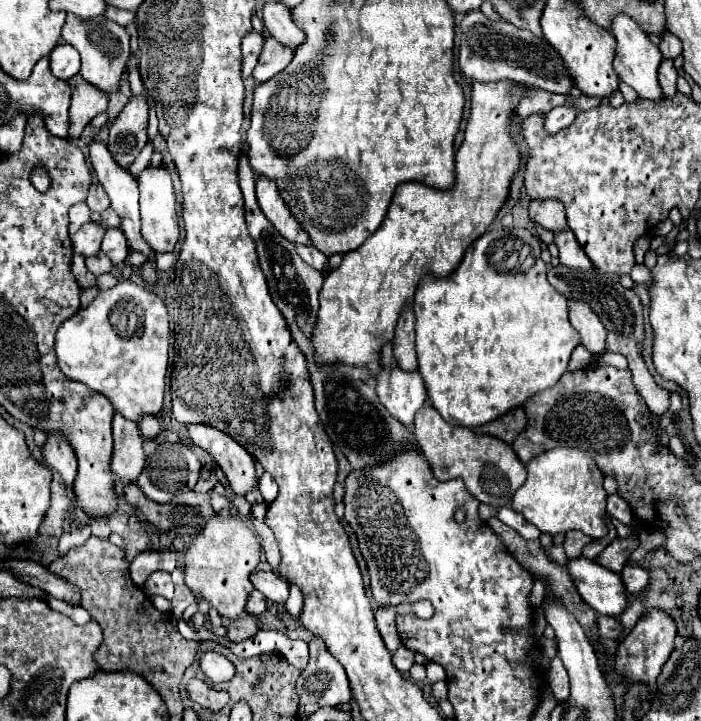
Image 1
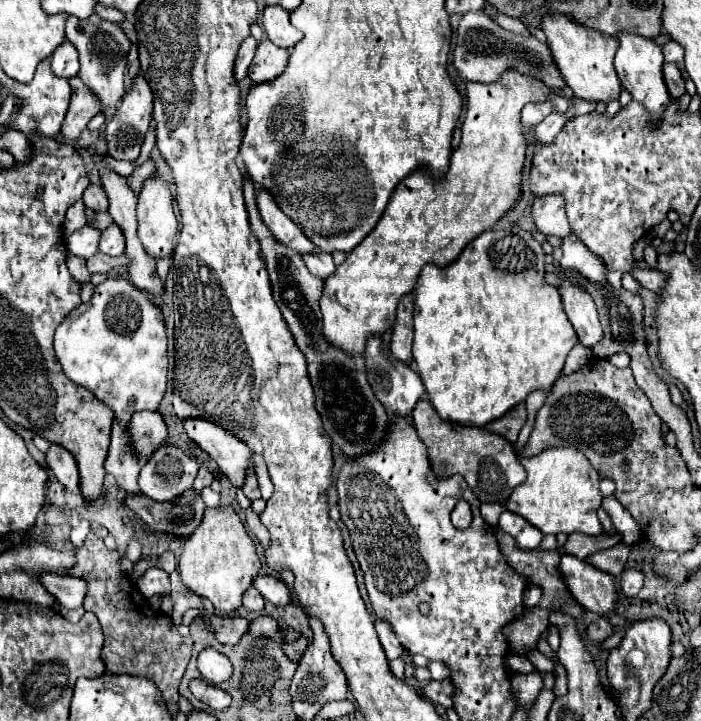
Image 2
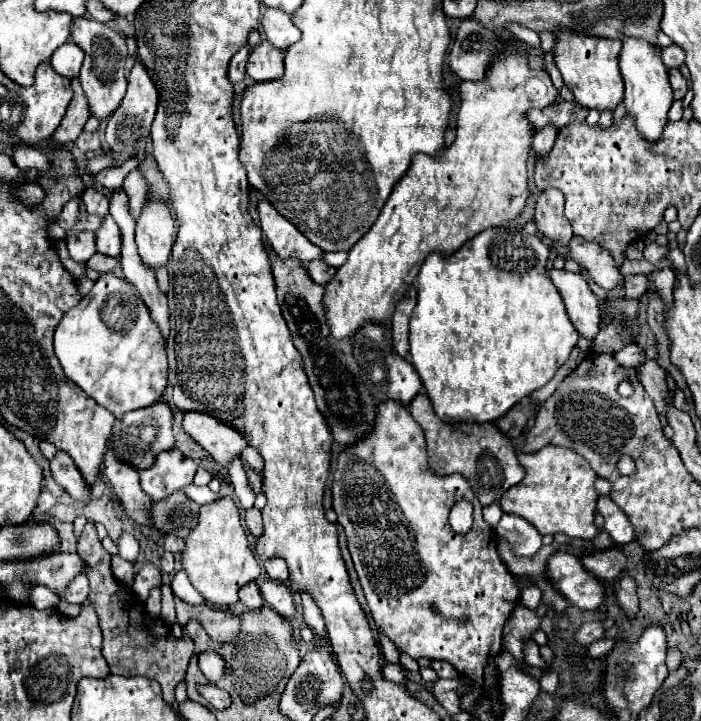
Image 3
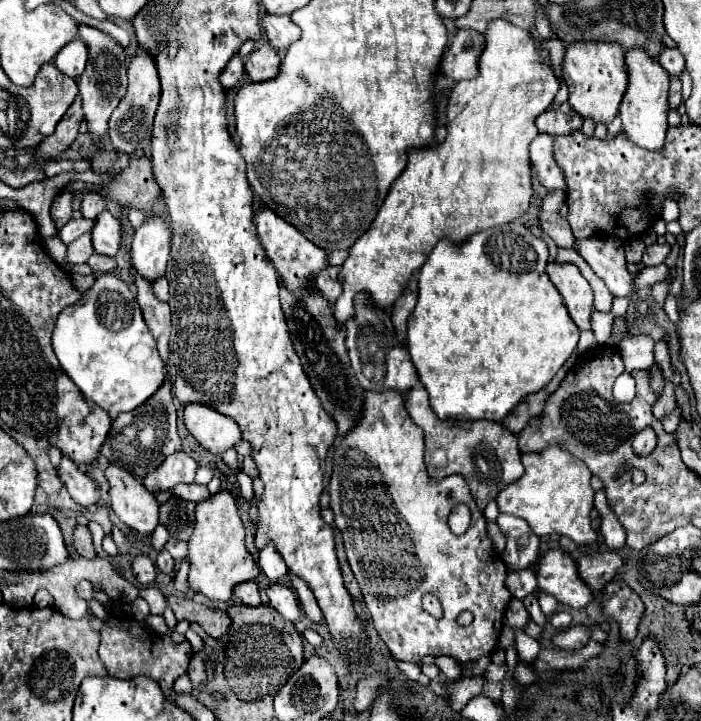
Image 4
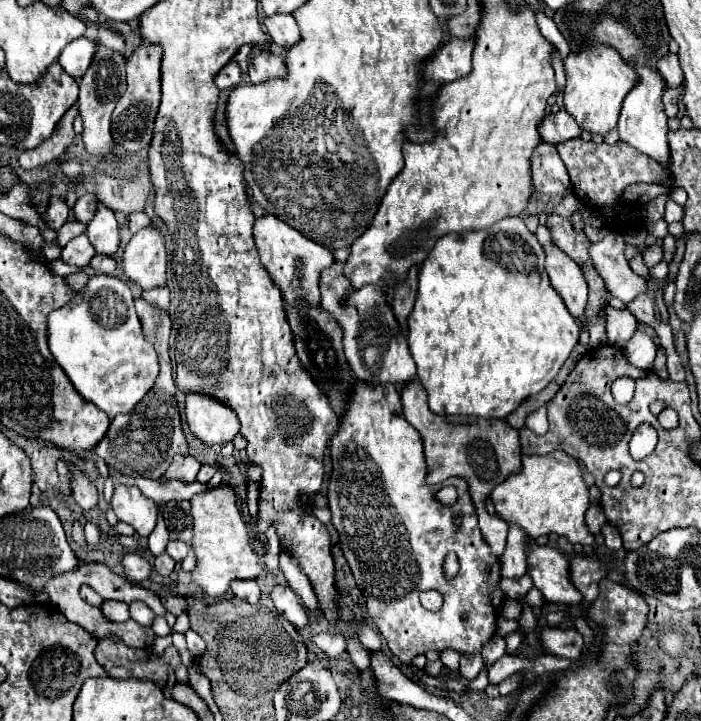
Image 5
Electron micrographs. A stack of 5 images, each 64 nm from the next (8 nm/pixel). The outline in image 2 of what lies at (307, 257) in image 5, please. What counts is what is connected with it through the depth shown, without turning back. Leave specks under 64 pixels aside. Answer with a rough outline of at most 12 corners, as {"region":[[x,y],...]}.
{"region":[[260,188],[256,202],[270,232],[304,254],[316,246]]}

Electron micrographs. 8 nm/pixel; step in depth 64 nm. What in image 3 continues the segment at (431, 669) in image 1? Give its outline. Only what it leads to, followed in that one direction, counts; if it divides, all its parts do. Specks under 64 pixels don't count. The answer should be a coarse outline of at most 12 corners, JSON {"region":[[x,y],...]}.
{"region":[[444,660],[430,664],[438,678],[458,678],[456,668]]}

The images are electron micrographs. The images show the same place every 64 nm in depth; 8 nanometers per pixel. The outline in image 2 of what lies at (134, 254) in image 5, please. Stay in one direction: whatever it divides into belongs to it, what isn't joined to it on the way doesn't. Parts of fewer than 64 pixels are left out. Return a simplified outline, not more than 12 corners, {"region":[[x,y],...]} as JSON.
{"region":[[164,178],[142,184],[138,236],[154,258],[178,240],[172,192]]}

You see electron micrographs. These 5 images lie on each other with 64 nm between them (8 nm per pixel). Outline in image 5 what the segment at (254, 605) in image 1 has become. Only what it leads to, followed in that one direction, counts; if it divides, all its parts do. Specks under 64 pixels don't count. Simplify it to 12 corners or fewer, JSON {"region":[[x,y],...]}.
{"region":[[236,580],[234,596],[256,604],[260,588],[256,580]]}

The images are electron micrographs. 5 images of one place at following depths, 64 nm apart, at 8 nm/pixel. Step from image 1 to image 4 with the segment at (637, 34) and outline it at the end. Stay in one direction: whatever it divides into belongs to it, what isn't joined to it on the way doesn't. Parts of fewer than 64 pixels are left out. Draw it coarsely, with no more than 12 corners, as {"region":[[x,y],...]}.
{"region":[[644,48],[624,54],[628,138],[660,150],[670,76]]}

